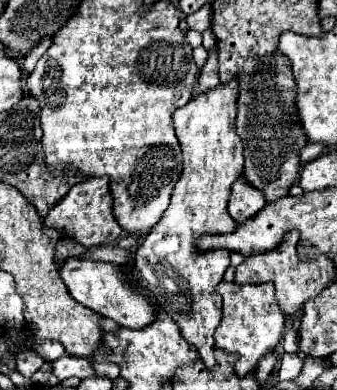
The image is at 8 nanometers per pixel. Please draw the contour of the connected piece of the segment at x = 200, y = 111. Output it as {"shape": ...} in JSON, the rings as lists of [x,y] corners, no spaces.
{"shape":[[[237,77],[195,95],[185,107],[173,113],[175,133],[183,151],[183,173],[159,225],[145,235],[145,241],[137,247],[133,257],[133,267],[139,277],[145,279],[149,293],[157,299],[159,307],[175,319],[183,339],[197,347],[207,369],[215,367],[213,333],[221,323],[221,305],[215,289],[229,267],[229,251],[215,249],[203,253],[195,247],[195,241],[201,233],[237,227],[227,211],[231,185],[243,171],[243,151],[235,119]]]}

